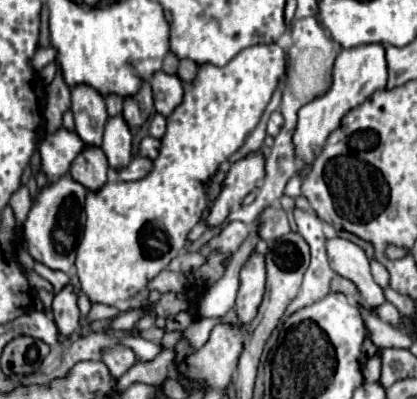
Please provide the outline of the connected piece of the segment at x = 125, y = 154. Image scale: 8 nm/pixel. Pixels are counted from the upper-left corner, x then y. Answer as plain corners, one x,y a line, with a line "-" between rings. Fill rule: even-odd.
122,117
108,119
106,129
104,129
102,151
108,159
108,165
114,171
120,171
130,165
130,161
132,161
132,133
126,127

